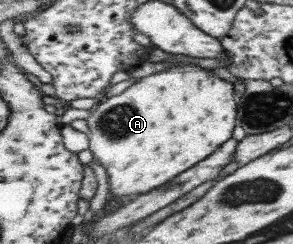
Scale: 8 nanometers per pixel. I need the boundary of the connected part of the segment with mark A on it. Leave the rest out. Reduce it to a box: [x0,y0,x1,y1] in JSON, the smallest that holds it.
[85,62,238,199]

